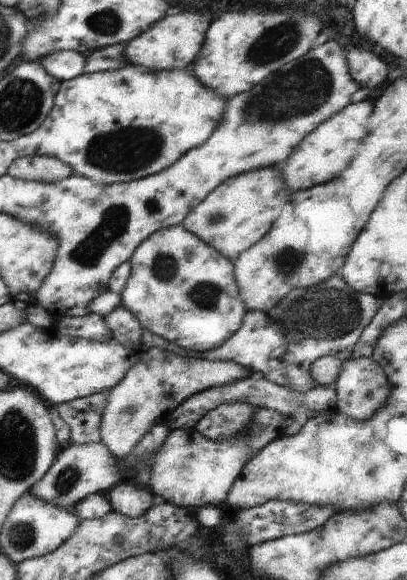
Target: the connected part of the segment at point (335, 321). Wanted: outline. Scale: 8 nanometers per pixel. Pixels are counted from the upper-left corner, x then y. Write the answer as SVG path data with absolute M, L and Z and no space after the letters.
M334 274L320 285L311 288L291 290L273 310L262 312L247 311L239 330L225 340L221 346L200 354L213 361L233 361L247 368L250 374L261 376L279 386L289 387L297 392L306 393L317 386L310 373L310 366L318 358L334 356L344 361L352 356L353 348L365 327L371 322L380 307L380 300L373 294L358 293L340 277Z

